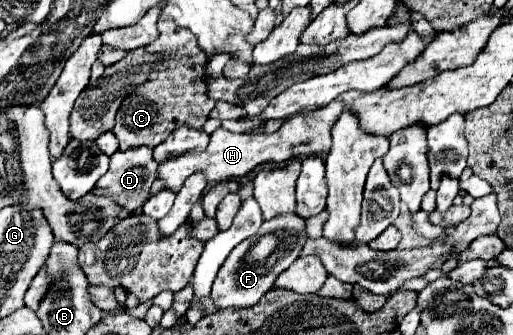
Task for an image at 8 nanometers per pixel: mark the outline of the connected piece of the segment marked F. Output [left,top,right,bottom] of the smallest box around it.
[210,214,306,310]

